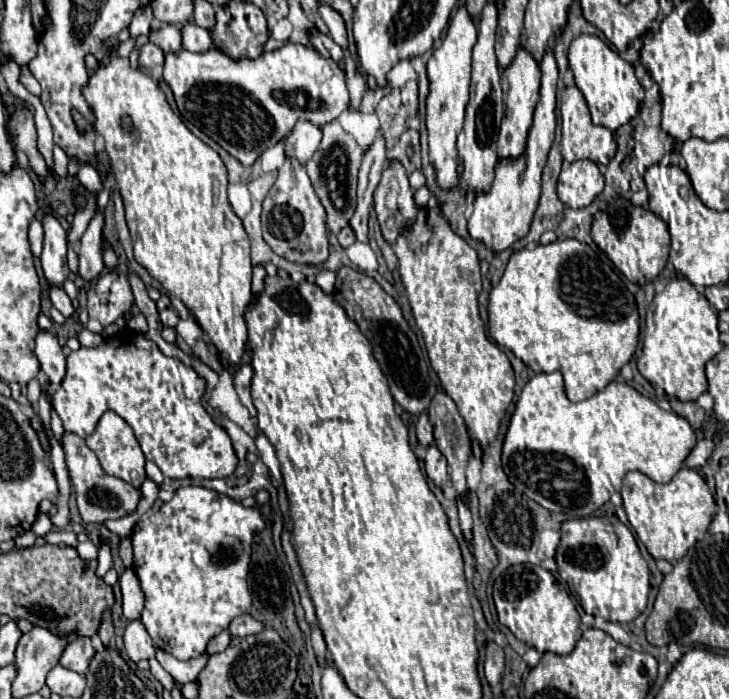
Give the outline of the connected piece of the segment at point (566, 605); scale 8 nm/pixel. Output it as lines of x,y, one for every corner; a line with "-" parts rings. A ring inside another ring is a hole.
520,563
520,565
514,565
514,567
508,567
496,581
494,581
494,605
496,605
496,611
498,611
498,621
502,625
506,625
512,635
534,647
538,653
556,653
556,655
568,655
576,641
580,639
580,615
568,595
568,591
554,579
554,575
546,569
542,569
540,565
532,565
532,563

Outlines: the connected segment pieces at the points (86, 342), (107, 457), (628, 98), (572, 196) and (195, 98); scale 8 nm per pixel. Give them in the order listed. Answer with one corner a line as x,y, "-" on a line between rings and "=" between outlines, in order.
82,331
80,335
78,335
78,341
80,341
80,345
82,347
96,347
96,345
100,345
102,343
102,335
98,335
98,333
92,333
92,331
=
106,411
100,417
94,433
86,437
86,443
96,453
98,461
100,461
100,465
106,473
110,473
114,477
120,477
120,479
124,479
126,483
130,483
134,487
142,485
142,481
146,479
146,473
144,473
144,461
146,459
142,455
142,449
140,449
136,437
134,437
130,425
120,415
116,415
114,411
=
578,35
568,49
568,61
574,73
576,87
582,91
588,103
594,125
602,125
610,131
616,131
640,111
644,87
638,83
634,67
624,61
616,51
612,51
602,39
598,39
596,35
=
588,159
564,163
558,179
558,197
566,207
578,209
590,205
604,189
604,177
596,163
=
288,43
282,49
262,53
258,59
238,59
238,63
218,49
206,53
190,53
186,49
166,53
162,79
170,85
180,115
236,157
244,167
252,167
266,149
284,141
298,119
310,119
316,127
324,127
350,107
346,71
334,63
334,59
326,59
314,47
302,47
302,43

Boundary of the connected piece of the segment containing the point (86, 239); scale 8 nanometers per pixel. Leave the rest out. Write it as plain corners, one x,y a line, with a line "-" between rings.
96,213
86,229
86,233
80,239
80,247
78,247
78,257
80,257
80,275
90,281
94,279
102,269
104,269
104,261
102,261
102,227
104,227
104,213

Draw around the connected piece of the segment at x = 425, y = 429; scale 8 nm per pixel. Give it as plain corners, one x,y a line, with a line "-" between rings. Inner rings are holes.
422,413
418,417
418,425
416,425
416,437
420,441
420,445
424,447
430,447
430,443
434,443
434,437
432,437
432,425
428,421
428,415

